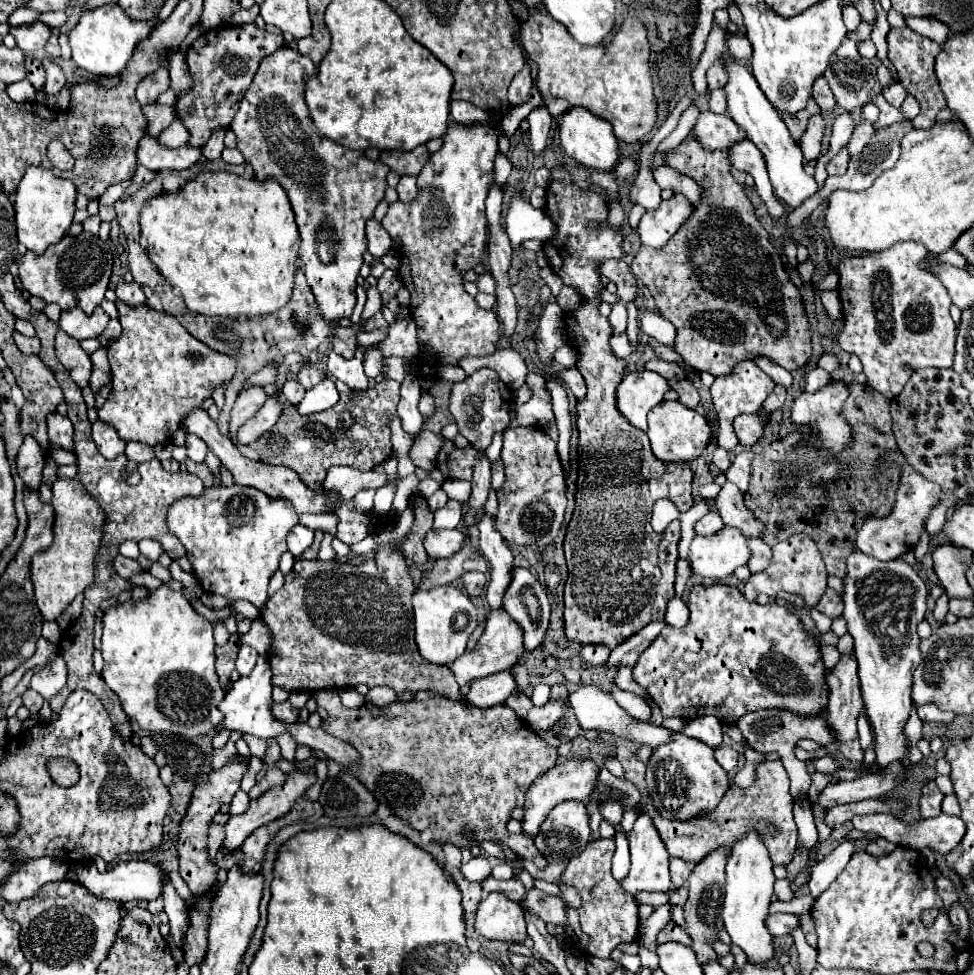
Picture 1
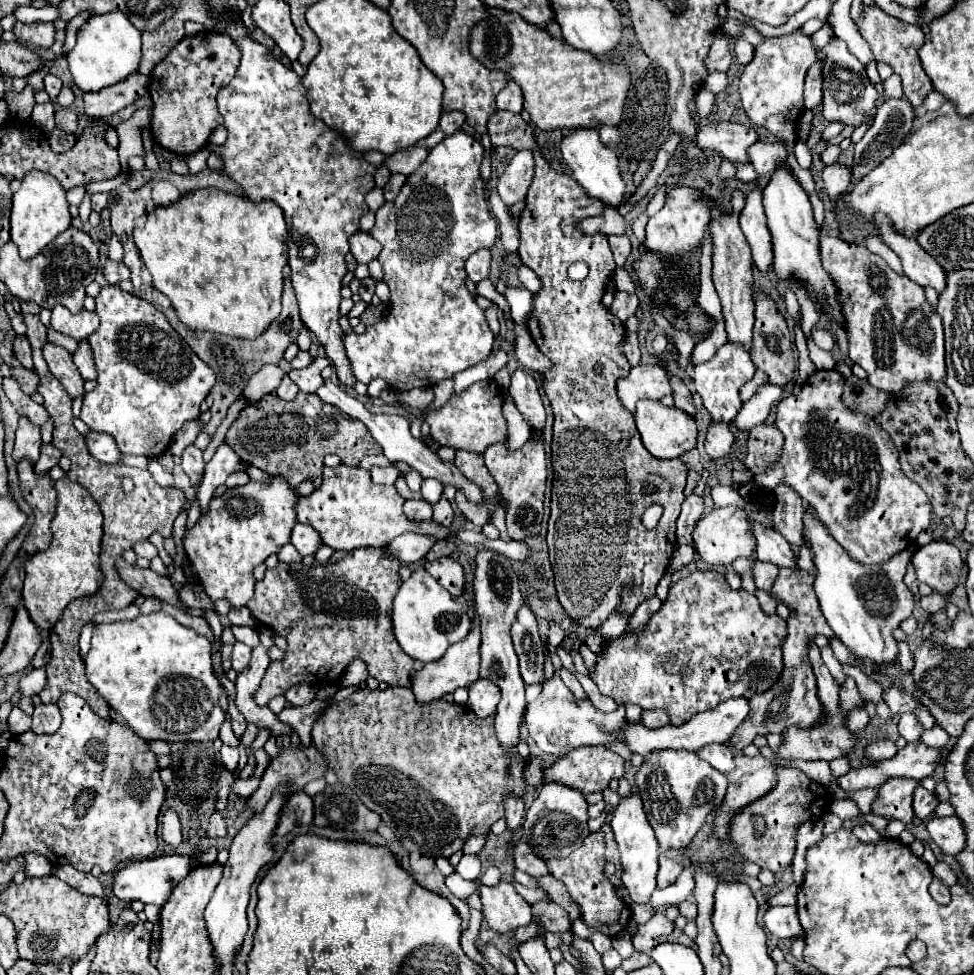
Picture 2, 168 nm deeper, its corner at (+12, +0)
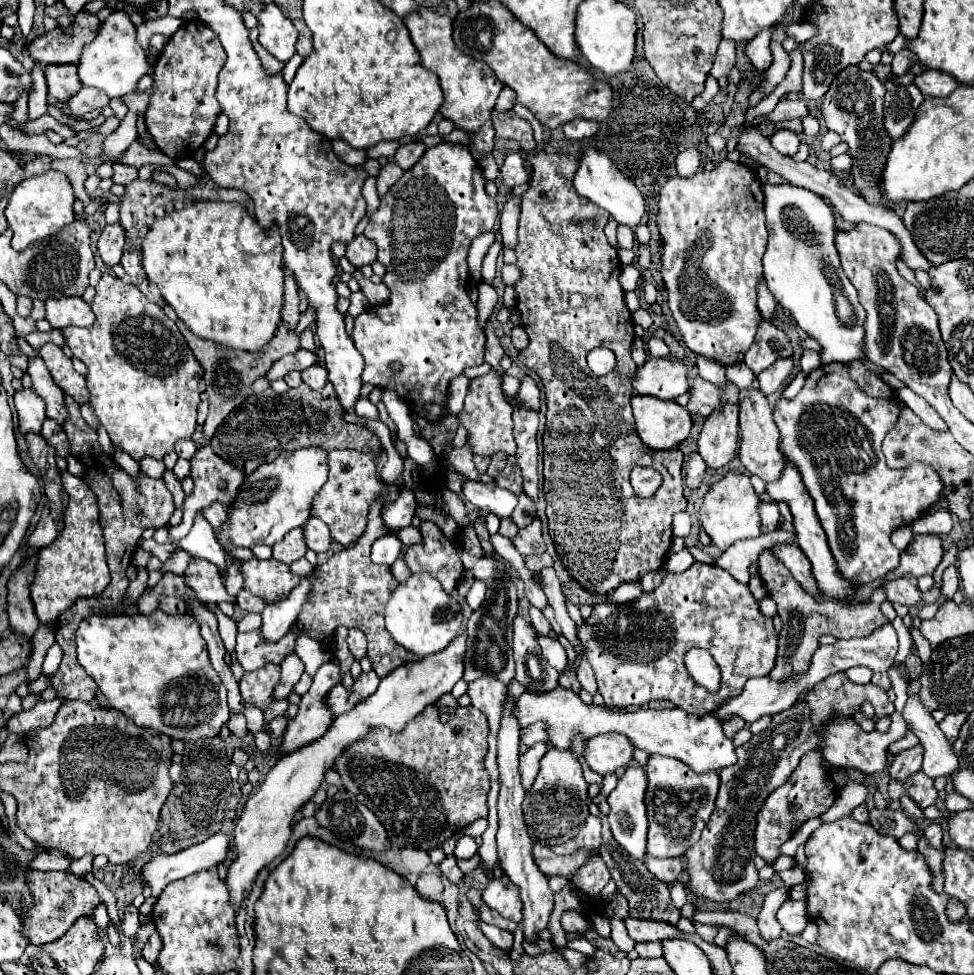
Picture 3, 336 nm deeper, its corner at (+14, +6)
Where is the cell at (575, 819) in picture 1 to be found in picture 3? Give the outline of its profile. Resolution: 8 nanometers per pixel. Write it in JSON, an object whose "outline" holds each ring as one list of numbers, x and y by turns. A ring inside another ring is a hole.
{"outline":[[550,747,540,761,538,777,524,799,524,819,530,837,546,847,554,847,576,837,578,829,582,829,586,817,590,815,586,801,588,783,582,775,582,767,576,755,572,751,556,751,556,747]]}

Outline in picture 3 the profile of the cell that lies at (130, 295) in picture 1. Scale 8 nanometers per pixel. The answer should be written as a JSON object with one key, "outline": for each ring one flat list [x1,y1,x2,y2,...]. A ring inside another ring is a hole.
{"outline":[[112,223,112,225,104,227,104,231,98,239,98,253,108,267,120,263,120,257,124,251,122,247,126,243,124,239,126,239,126,233,124,233,124,227,120,223]]}

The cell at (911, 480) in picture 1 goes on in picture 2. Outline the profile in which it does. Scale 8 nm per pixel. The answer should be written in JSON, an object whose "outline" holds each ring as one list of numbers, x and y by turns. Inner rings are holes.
{"outline":[[814,371,802,385,800,393,790,393,776,405,776,427,784,435,784,447,776,463,768,465,764,473,754,475,754,483,764,489,788,485,816,511,818,519,852,559,868,565,884,563,892,555,908,549,916,535,930,525,932,507,922,487,904,477,896,447,888,433,884,433,868,415,846,409,840,395,842,375,838,371]]}

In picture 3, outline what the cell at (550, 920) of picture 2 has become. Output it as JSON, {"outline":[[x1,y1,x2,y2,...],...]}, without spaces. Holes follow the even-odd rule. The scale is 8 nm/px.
{"outline":[[566,911,562,915,562,927,566,933,588,933,592,929,592,923,580,911]]}

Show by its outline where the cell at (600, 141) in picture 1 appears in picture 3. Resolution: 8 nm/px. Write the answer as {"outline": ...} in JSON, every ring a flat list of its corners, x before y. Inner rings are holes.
{"outline":[[586,149,586,153,582,155,580,167,574,175,574,187,582,197,588,197,592,203,606,209,612,215,612,219,616,219,620,225,626,225,630,229,634,229,646,215,646,203,638,187,630,179,626,179,604,153,596,149,594,151]]}

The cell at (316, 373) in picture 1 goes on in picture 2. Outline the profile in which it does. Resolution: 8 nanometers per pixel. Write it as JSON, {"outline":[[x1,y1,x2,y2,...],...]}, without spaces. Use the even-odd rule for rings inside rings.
{"outline":[[316,357,308,367,304,369,292,369,288,371,288,377,298,385,300,391,304,393,314,393,322,383,322,369,328,367,330,361,326,357]]}

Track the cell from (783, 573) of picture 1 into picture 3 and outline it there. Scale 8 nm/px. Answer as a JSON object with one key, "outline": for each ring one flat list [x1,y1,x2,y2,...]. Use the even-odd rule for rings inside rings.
{"outline":[[748,389,744,393,746,397,740,403,740,433,742,433,742,441,740,441,740,449,738,449,738,457,742,461,742,465,754,467,754,475,758,475,764,481,774,481,780,477,780,471,784,467,784,455,778,449,778,427,772,419,772,407,768,403,768,399,758,391,758,389]]}

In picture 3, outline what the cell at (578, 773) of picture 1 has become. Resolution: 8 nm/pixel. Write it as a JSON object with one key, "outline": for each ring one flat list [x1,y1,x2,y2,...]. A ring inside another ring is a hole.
{"outline":[[606,733,588,739,584,757,596,773,608,775,614,773,614,769,618,767,626,767,632,759,632,753,634,753,634,745,626,739,626,735]]}

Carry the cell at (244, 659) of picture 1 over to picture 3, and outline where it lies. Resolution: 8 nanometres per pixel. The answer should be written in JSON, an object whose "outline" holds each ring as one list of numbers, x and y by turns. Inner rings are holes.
{"outline":[[260,629,250,631,250,633,238,633,238,643,236,643,236,659,242,665,244,671,256,671,264,667,268,661,270,663,282,663,282,659,290,653,294,653,296,645,296,633,290,629,282,641,266,643,260,635]]}

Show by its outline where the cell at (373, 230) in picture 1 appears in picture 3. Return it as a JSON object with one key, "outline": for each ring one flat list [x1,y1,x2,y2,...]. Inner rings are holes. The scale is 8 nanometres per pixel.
{"outline":[[358,235,354,237,350,243,348,243,348,249,346,249,346,259,356,267,364,267,364,265,370,265,376,261,376,245,366,239,364,235]]}

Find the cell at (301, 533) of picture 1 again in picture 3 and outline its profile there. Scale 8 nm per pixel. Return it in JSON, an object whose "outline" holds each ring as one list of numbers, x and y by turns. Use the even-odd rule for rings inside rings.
{"outline":[[310,517,304,525,306,529,306,543,312,551,316,553,322,553,322,551,328,551,330,549,330,543,332,543,332,537,330,537,330,531,326,527,324,521,316,519,316,517]]}

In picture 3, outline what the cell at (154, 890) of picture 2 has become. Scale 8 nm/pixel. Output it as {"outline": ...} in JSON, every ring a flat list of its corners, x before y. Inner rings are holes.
{"outline":[[216,833,206,841,192,845,180,853,152,857,150,863,144,865,140,879,152,887,152,897,158,897,168,883,184,879,202,869,210,869,222,863,226,855,228,855,228,835]]}

